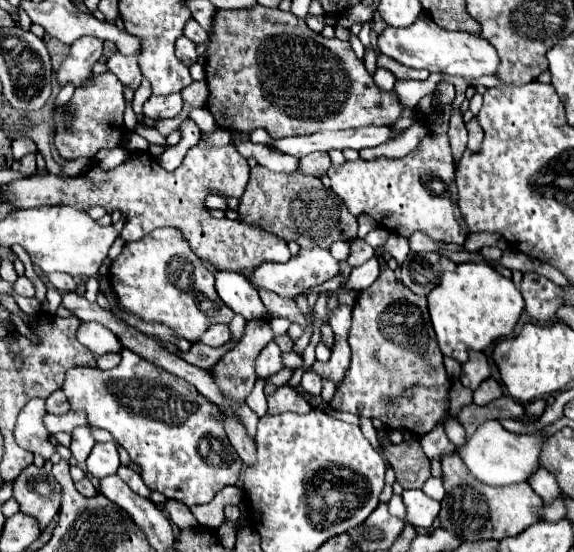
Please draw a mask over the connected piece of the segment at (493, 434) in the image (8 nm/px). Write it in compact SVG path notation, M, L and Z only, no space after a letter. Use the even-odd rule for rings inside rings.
M488 420L476 428L476 432L466 438L466 442L458 448L460 458L468 466L470 474L488 486L508 486L526 482L526 476L538 468L538 452L542 446L540 430L532 434L512 434L504 430L496 420Z

